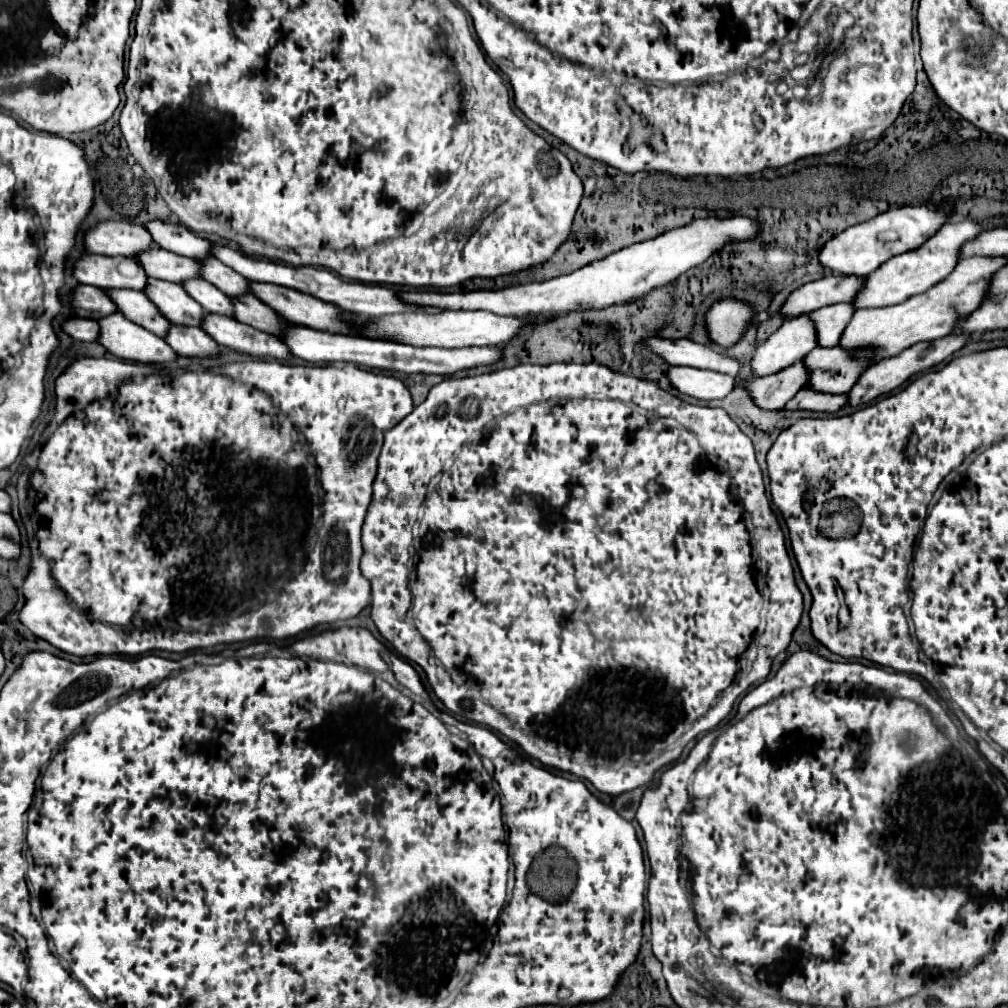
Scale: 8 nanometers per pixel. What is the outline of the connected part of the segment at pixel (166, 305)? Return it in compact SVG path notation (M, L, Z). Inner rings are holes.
M148 279L148 291L144 293L152 299L152 303L156 303L170 323L180 327L202 327L204 309L184 291L182 285Z

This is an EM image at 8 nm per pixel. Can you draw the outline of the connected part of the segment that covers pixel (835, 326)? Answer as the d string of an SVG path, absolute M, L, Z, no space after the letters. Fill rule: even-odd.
M852 301L848 303L836 303L836 305L828 305L822 307L812 315L812 321L816 323L816 331L818 331L818 343L822 347L836 347L840 343L840 335L844 333L848 321L854 315L854 305Z

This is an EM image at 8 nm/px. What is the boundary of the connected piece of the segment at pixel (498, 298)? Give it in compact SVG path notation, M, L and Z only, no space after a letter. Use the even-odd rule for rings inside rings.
M744 215L734 217L704 217L696 219L684 227L666 231L654 239L634 243L624 247L600 261L592 261L570 275L560 275L542 283L526 283L512 285L500 291L460 291L460 293L438 293L438 291L408 291L402 293L408 303L424 303L438 305L452 311L492 311L496 315L532 315L532 313L560 313L566 315L570 311L586 311L586 309L604 309L616 303L628 303L630 299L640 299L640 295L648 293L654 287L660 287L688 269L704 263L708 257L720 253L726 245L738 241L750 241L758 237L762 225L758 219L750 219Z

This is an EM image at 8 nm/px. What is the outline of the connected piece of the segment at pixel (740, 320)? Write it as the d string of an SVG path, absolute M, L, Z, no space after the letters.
M734 299L714 303L706 315L706 327L710 337L724 347L734 345L740 339L740 335L748 327L748 321L750 321L748 305Z

